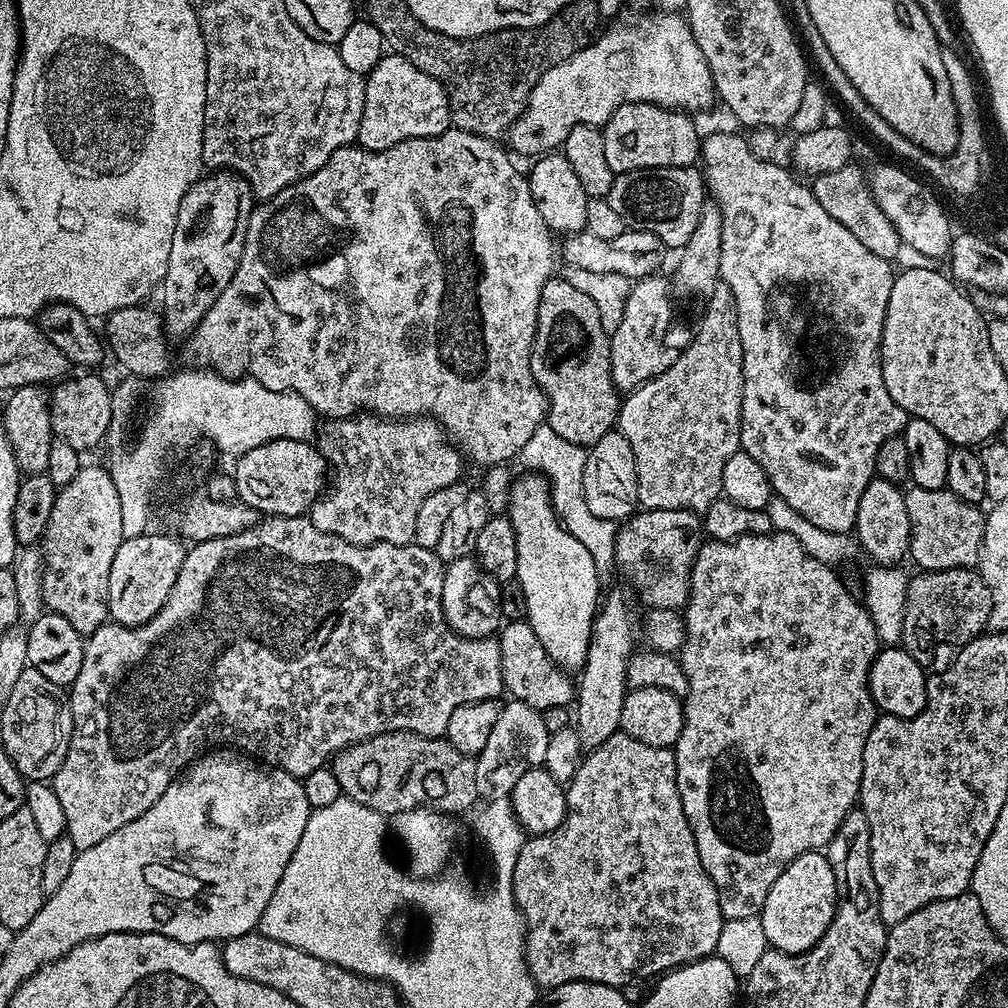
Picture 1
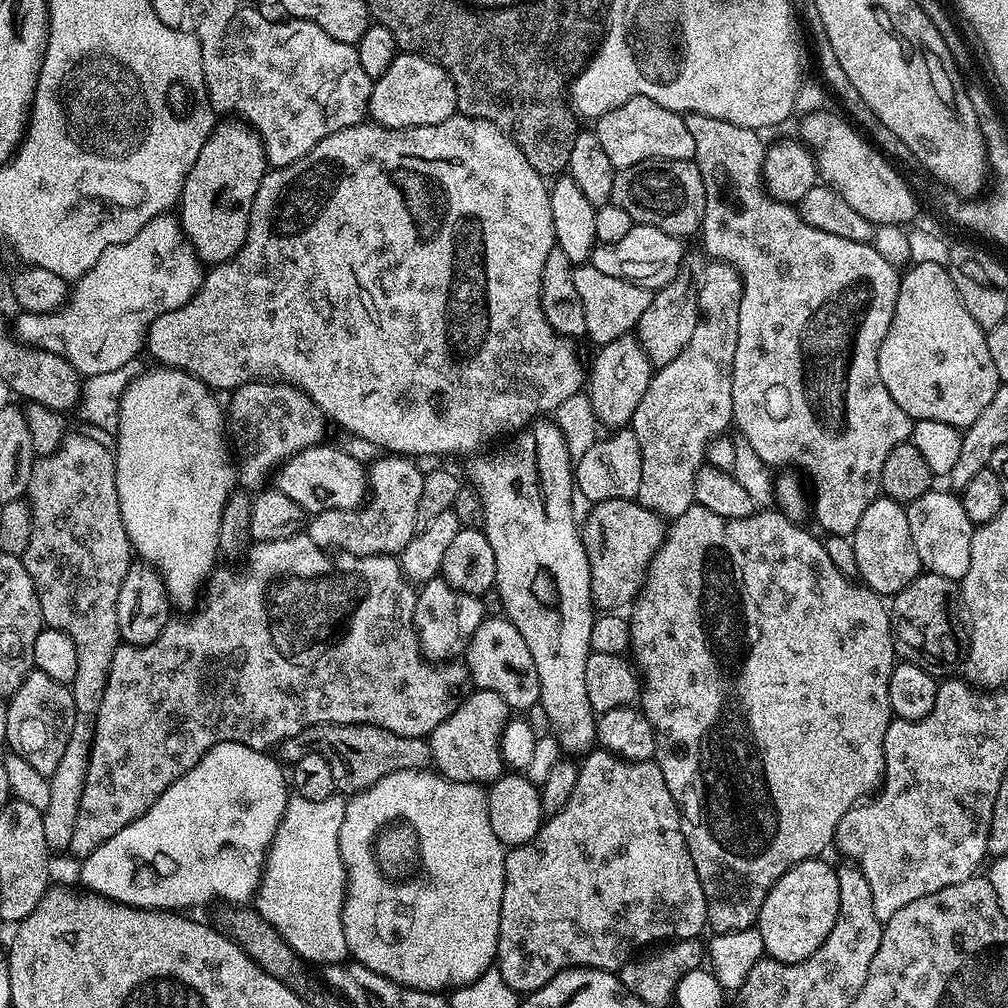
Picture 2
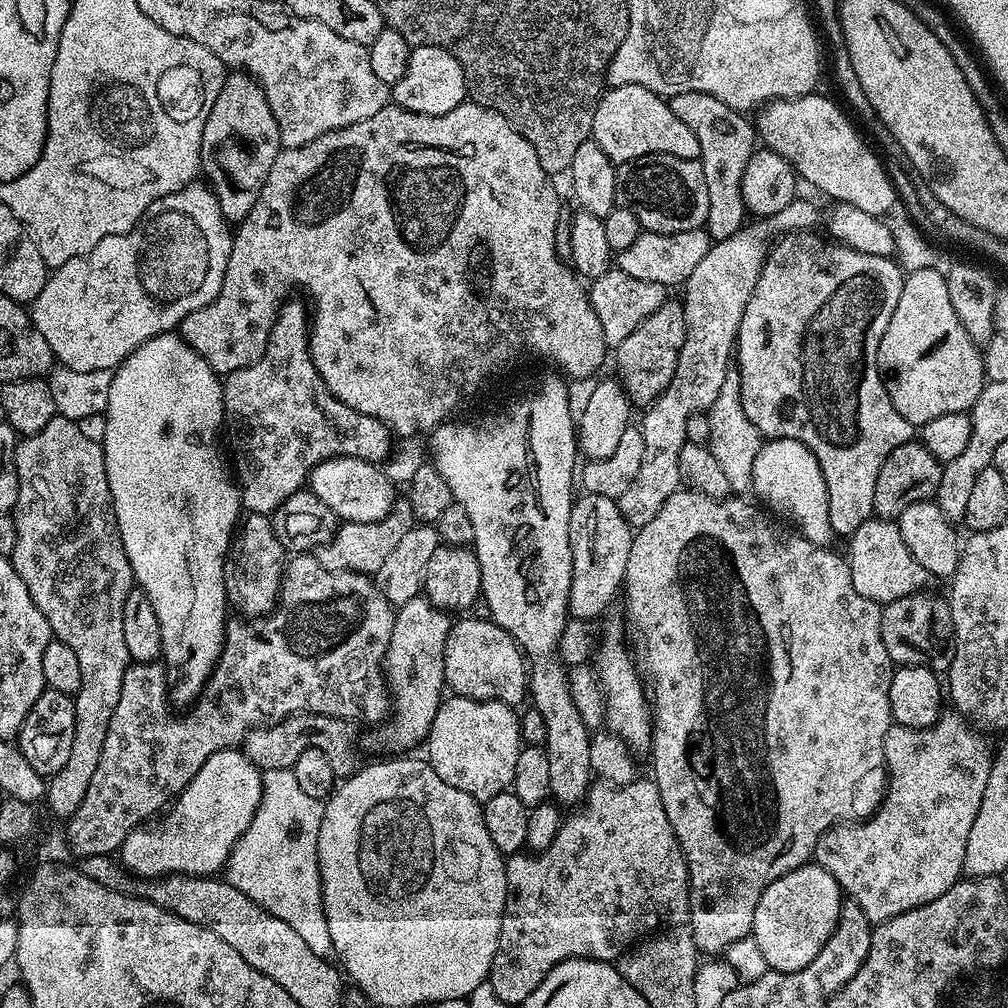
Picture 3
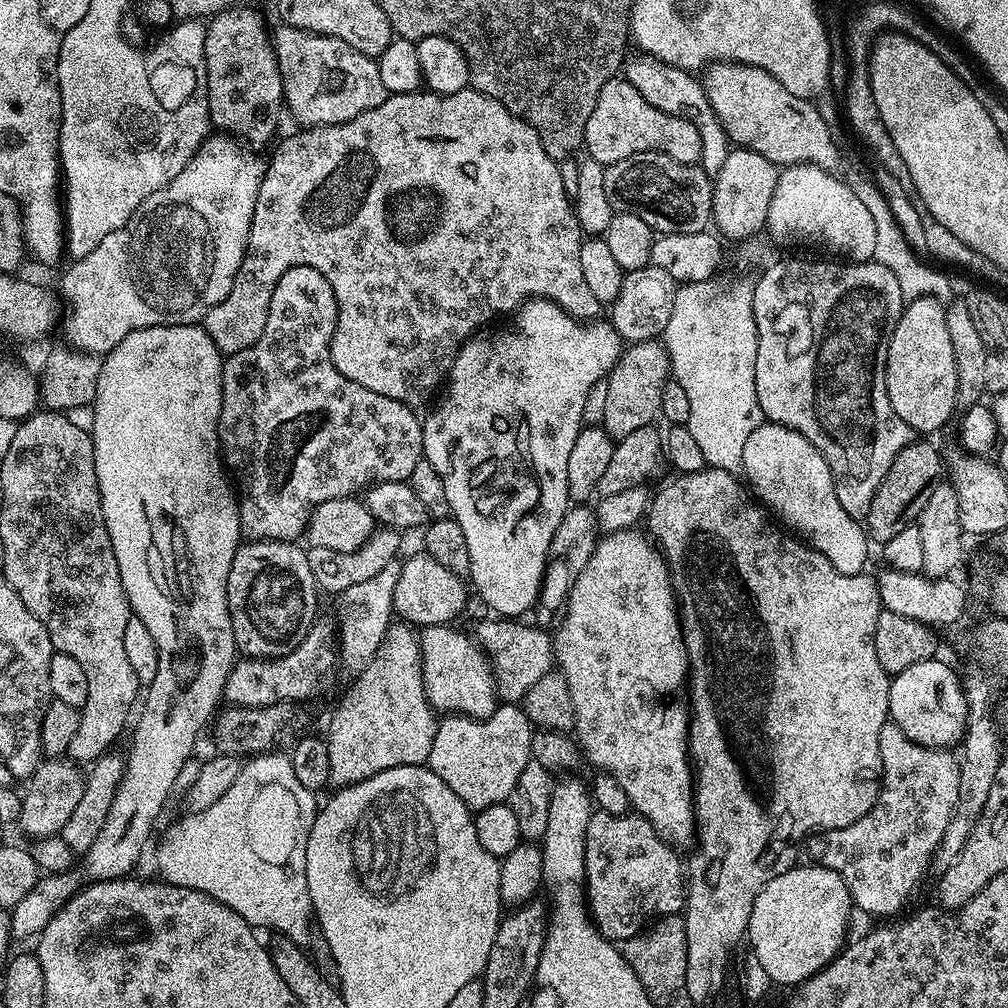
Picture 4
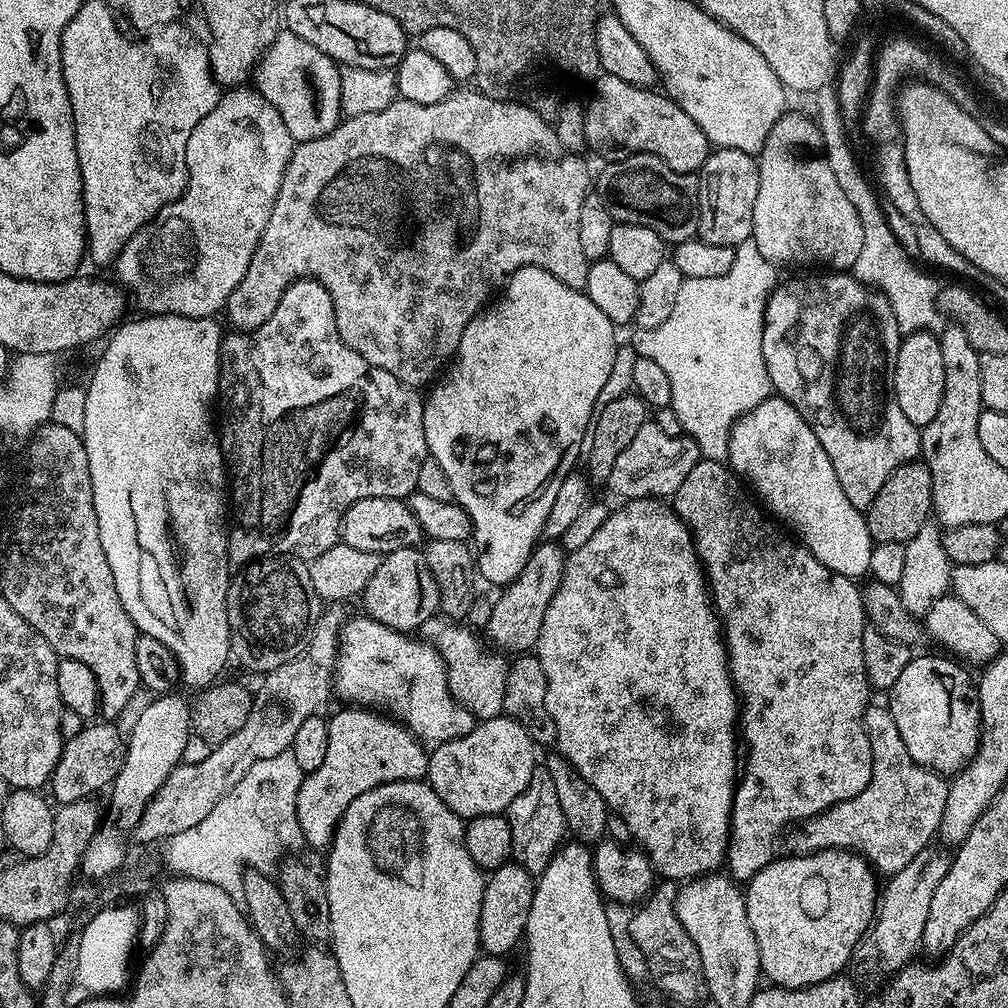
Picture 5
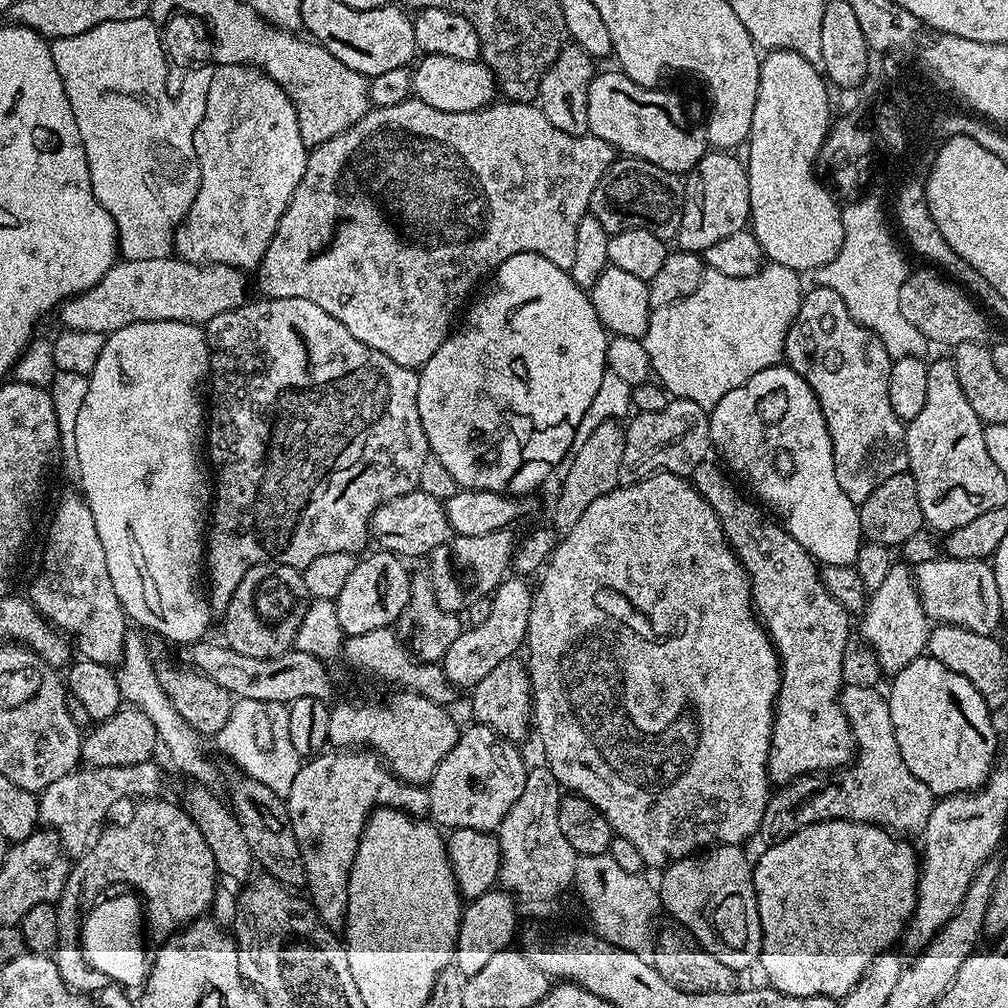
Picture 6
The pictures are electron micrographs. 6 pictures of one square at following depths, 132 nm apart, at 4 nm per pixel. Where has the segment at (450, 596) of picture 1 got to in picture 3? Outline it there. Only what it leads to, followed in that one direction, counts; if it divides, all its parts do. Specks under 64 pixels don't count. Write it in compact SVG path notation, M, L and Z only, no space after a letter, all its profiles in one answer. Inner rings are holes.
M421 594L410 598L410 602L395 609L394 630L390 634L390 646L384 655L384 679L388 685L390 697L390 715L375 725L368 736L368 744L382 754L408 754L425 743L430 734L430 726L440 709L440 701L446 692L444 683L444 651L446 638L450 634L454 620L445 609L434 606L428 597Z

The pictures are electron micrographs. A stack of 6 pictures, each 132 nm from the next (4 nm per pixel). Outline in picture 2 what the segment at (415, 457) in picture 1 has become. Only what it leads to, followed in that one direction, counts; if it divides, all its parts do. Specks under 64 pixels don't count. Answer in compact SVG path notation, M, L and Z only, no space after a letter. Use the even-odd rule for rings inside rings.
M380 454L371 462L367 474L368 491L360 507L318 512L307 521L306 535L318 547L349 552L355 556L396 556L406 542L416 536L418 498L422 495L424 474L415 459L399 454Z

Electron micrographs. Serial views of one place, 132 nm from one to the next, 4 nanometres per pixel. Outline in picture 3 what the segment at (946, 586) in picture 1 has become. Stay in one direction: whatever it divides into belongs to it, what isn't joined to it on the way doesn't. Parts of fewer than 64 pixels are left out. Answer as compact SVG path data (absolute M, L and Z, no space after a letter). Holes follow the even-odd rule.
M931 591L915 592L906 598L883 605L880 613L880 633L886 646L886 654L896 666L928 666L931 660L945 659L950 648L950 632L947 627L936 624L936 607L942 600L931 596Z

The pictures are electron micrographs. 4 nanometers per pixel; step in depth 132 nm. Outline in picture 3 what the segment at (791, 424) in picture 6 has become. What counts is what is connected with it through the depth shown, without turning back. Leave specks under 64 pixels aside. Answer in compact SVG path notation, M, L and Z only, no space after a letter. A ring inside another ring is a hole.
M769 439L761 443L760 453L754 462L752 492L761 496L759 499L769 513L787 522L810 542L827 545L828 539L833 539L826 478L814 454L802 442Z

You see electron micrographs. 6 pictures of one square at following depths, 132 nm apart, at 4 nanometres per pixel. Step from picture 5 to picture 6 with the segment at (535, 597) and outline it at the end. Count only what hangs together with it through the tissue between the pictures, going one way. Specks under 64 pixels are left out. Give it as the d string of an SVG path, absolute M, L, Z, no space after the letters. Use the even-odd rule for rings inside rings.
M505 578L492 596L492 609L486 622L465 627L451 643L442 661L442 667L446 679L455 689L471 690L475 684L482 682L482 678L486 678L486 674L490 674L490 670L494 670L494 666L498 666L498 662L513 659L519 653L516 651L525 647L534 595L533 585L528 585L527 582L524 578Z

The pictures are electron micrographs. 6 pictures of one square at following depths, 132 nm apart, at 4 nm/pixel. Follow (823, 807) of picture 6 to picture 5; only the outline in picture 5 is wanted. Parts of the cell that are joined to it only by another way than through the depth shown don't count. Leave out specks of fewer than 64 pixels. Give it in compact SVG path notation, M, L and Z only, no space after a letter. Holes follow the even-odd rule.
M869 706L864 715L864 729L868 732L868 736L872 740L872 777L866 786L866 790L862 790L862 794L858 794L846 802L838 802L834 806L827 808L824 812L819 812L816 816L806 818L799 821L795 826L789 827L783 833L782 848L785 853L798 856L809 856L811 852L821 852L827 848L843 848L863 856L869 864L874 866L875 871L881 877L891 878L898 870L902 870L902 866L907 866L910 862L914 862L916 855L924 848L929 847L933 843L934 837L939 833L942 814L946 810L946 794L948 793L949 781L941 773L931 772L928 768L923 768L918 762L914 762L914 758L910 758L910 754L906 750L906 742L902 742L902 734L898 734L898 726L894 726L894 718L887 707L876 708L876 706Z

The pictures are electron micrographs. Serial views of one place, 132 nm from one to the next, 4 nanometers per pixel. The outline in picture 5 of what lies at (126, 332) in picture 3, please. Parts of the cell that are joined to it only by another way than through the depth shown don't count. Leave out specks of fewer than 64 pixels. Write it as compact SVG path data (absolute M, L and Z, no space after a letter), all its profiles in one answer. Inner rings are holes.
M255 87L230 88L221 95L214 110L194 126L186 142L188 185L184 192L143 224L116 255L115 279L136 295L141 313L212 318L219 308L221 311L227 305L228 295L238 282L242 282L242 274L246 274L246 266L250 266L262 230L266 230L266 222L270 222L270 210L276 201L282 174L286 174L293 147L294 141L290 138L290 130L286 130L286 122L282 122L282 114L278 114Z

